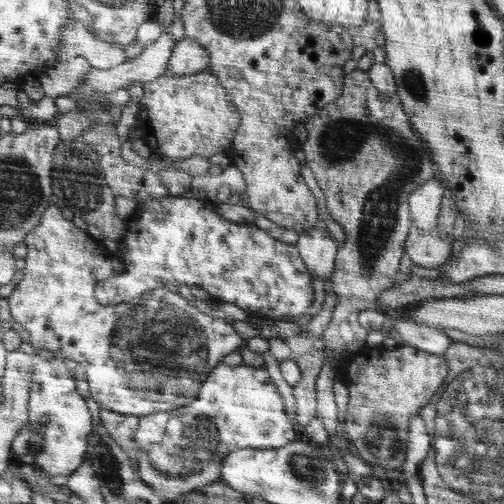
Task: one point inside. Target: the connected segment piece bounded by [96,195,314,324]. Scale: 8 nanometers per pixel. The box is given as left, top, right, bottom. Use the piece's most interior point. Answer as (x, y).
(181, 239)

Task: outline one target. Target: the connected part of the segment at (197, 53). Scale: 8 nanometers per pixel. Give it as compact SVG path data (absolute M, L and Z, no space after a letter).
M187 38L177 41L167 73L191 75L206 71L211 65L209 50L198 41Z

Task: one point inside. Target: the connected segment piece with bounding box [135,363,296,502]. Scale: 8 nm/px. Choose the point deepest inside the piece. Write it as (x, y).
(238, 408)

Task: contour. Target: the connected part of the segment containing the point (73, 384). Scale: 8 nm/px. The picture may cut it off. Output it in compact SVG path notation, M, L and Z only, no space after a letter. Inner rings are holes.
M39 358L37 361L37 369L35 370L35 385L31 392L30 401L30 418L31 424L41 430L43 434L44 450L36 457L36 465L43 469L46 475L50 476L71 476L88 458L90 450L89 438L94 429L92 426L92 412L88 406L88 400L78 392L77 378L80 376L71 361L65 358Z

